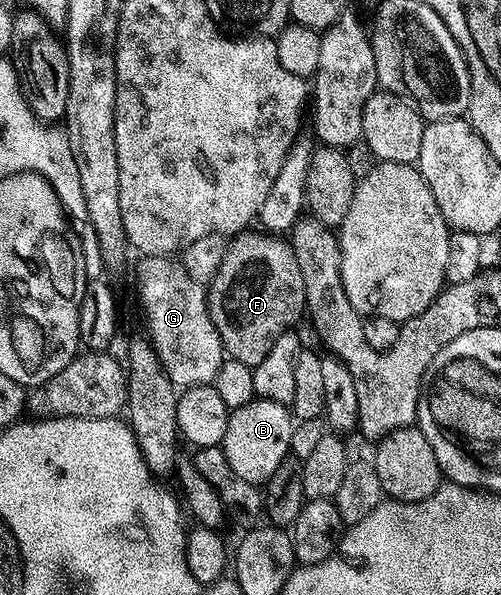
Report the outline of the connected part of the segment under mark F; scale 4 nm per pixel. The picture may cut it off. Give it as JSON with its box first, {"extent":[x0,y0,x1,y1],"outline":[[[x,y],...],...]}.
{"extent":[206,232,306,367],"outline":[[[241,232],[228,242],[228,251],[222,260],[222,268],[218,268],[218,276],[214,276],[212,285],[207,287],[206,293],[208,311],[214,320],[214,328],[218,328],[218,336],[224,345],[225,355],[233,362],[253,367],[262,364],[262,360],[266,360],[266,354],[274,348],[274,342],[283,334],[289,333],[299,318],[305,317],[306,307],[302,268],[298,268],[298,260],[291,245],[283,237],[271,232],[248,233]]]}

